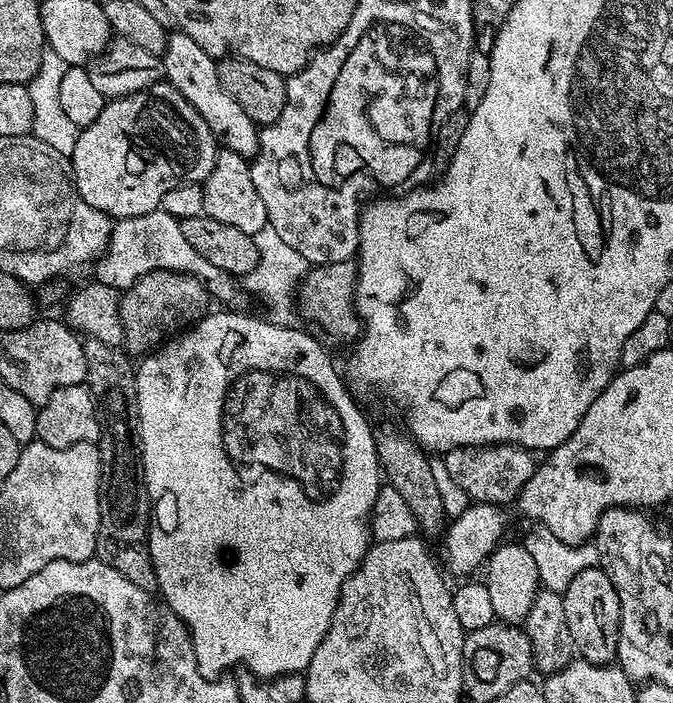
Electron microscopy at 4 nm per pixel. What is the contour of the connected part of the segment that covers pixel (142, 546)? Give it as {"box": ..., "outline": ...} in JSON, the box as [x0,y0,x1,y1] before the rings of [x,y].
{"box":[84,338,157,592],"outline":[[[91,338],[84,340],[84,353],[88,359],[86,384],[87,387],[98,390],[98,416],[102,421],[99,425],[98,447],[103,480],[100,489],[100,525],[96,539],[96,556],[104,564],[118,570],[118,574],[134,582],[134,586],[144,592],[152,592],[157,587],[156,571],[150,567],[152,559],[148,553],[152,501],[148,499],[148,489],[143,483],[128,473],[139,473],[142,468],[136,368],[119,347]]]}

